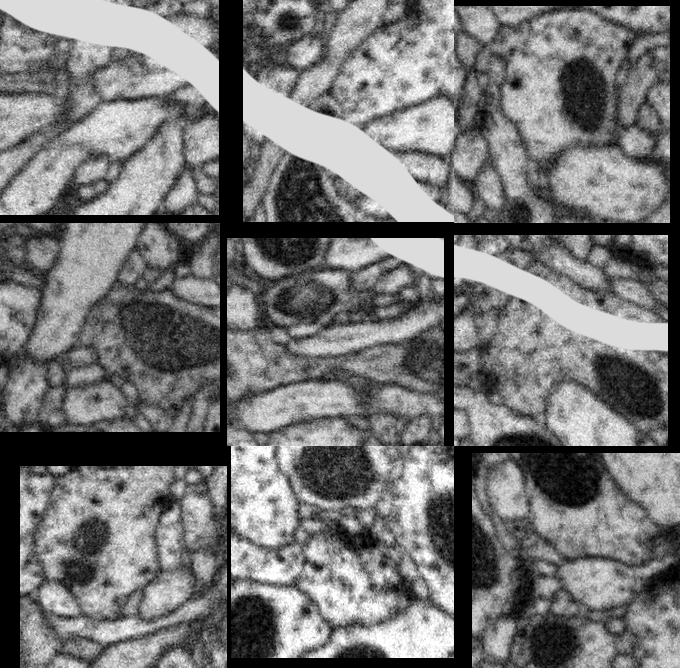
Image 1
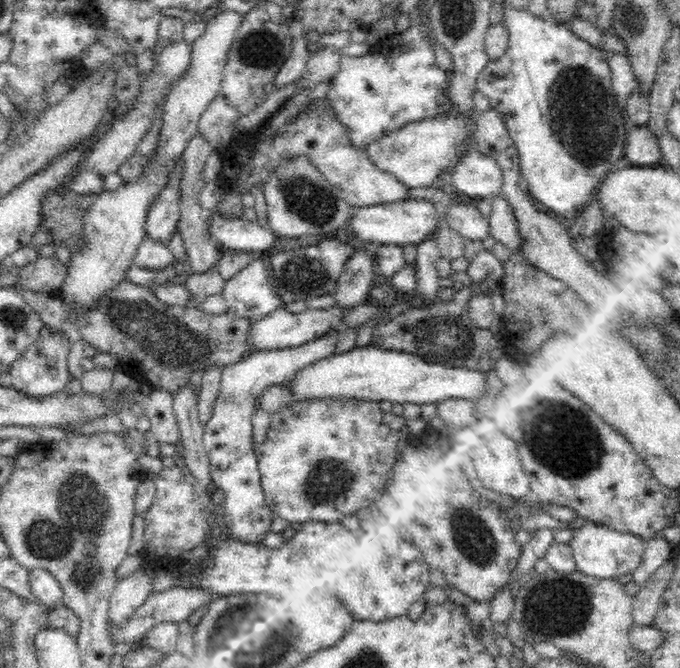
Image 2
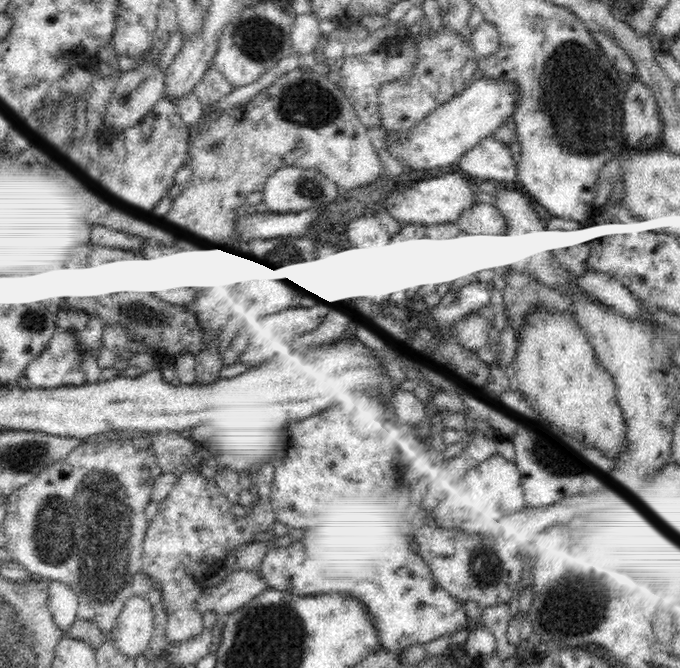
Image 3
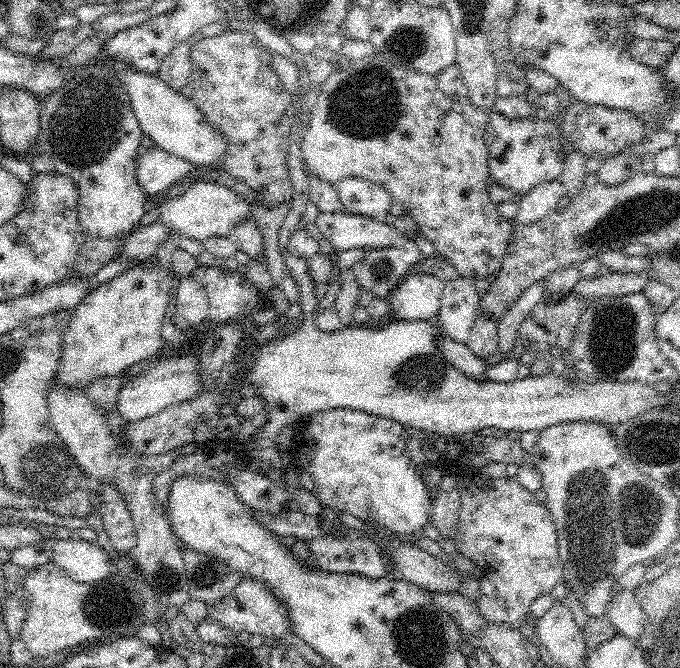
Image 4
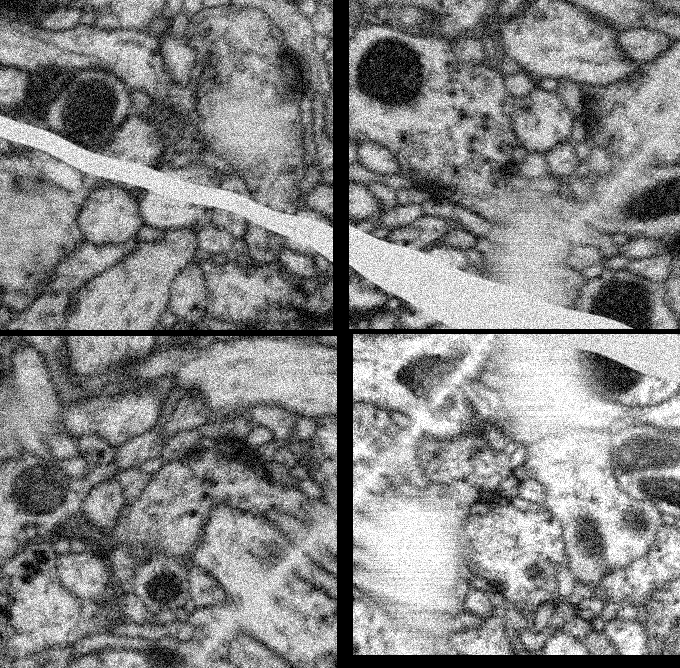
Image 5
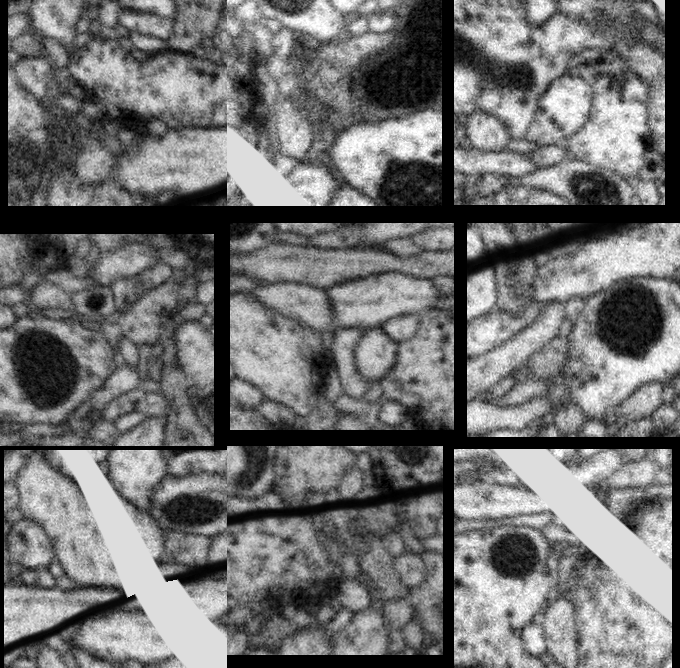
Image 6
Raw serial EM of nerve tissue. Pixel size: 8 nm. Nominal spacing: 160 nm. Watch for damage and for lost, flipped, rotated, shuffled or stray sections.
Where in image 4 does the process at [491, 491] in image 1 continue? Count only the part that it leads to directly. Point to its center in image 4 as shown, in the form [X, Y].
[385, 633]

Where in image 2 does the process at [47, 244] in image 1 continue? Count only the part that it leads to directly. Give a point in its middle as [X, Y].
[46, 275]

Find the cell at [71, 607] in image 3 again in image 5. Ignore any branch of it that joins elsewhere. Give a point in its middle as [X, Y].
[630, 644]

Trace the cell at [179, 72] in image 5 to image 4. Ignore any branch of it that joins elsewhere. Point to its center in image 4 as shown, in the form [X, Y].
[175, 69]

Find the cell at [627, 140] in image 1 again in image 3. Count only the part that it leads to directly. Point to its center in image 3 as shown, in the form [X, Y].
[643, 122]

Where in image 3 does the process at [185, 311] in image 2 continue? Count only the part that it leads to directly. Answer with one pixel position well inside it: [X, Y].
[173, 329]

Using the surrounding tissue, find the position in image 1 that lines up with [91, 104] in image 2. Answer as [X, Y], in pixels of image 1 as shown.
[81, 108]

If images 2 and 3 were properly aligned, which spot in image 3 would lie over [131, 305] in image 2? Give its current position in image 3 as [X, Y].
[154, 302]

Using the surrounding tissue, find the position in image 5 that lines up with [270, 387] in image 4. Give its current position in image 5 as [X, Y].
[271, 389]

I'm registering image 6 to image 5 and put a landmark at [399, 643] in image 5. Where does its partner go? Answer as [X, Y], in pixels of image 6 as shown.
[503, 405]

